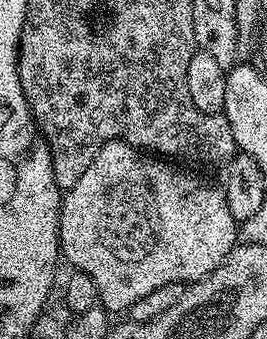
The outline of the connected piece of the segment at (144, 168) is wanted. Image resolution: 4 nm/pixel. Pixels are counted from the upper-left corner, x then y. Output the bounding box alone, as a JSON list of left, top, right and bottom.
[58,140,240,313]

